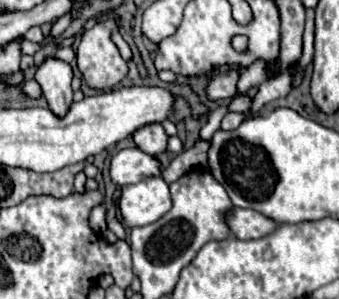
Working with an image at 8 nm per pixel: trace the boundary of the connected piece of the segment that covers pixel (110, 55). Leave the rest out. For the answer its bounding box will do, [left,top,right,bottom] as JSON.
[76,17,128,89]

